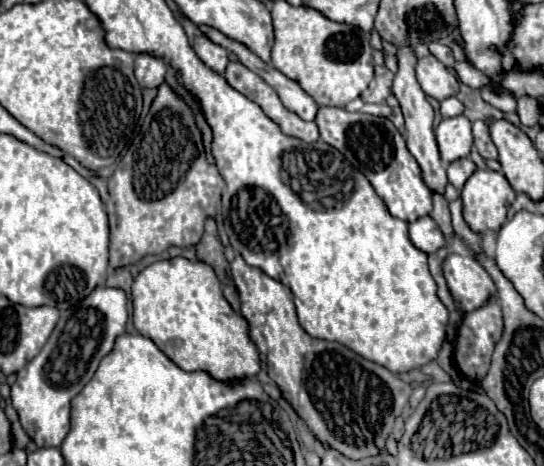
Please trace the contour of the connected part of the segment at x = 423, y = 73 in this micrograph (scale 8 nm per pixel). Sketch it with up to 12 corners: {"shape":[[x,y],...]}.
{"shape":[[434,56],[420,58],[416,78],[426,96],[456,96],[458,78]]}

